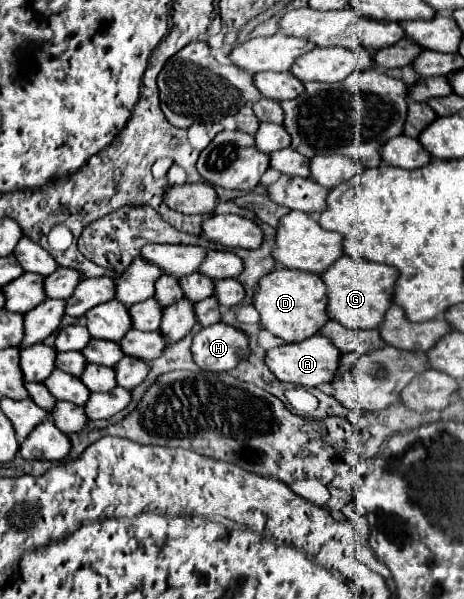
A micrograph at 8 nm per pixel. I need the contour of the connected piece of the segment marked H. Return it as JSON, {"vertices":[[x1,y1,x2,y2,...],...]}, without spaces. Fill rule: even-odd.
{"vertices":[[224,322,202,328,190,350,196,366,206,372,228,372,250,354,246,334]]}

